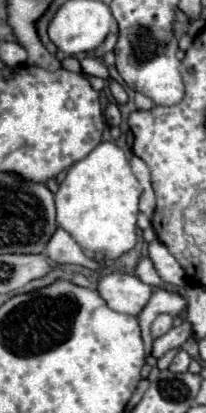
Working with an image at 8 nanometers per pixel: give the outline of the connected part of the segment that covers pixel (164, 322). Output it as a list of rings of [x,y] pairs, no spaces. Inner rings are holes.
[[[160,314],[160,316],[152,322],[152,328],[150,328],[152,338],[160,338],[164,332],[168,332],[168,330],[172,328],[172,322],[174,322],[174,318],[172,318],[170,314]]]

